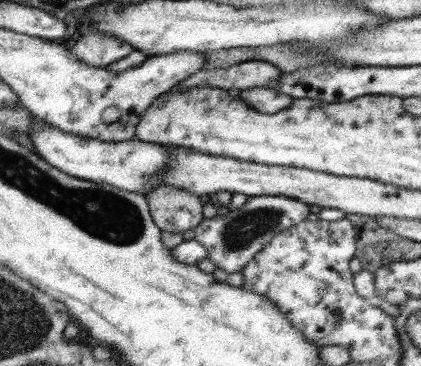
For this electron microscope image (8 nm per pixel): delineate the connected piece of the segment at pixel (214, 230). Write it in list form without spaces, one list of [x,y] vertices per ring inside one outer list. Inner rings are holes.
[[[248,196],[246,204],[240,210],[232,210],[224,216],[214,216],[202,220],[194,228],[194,240],[206,248],[206,258],[216,264],[216,268],[232,272],[242,272],[242,268],[252,260],[256,252],[260,252],[278,232],[296,226],[306,220],[308,204],[286,198],[286,196]]]

